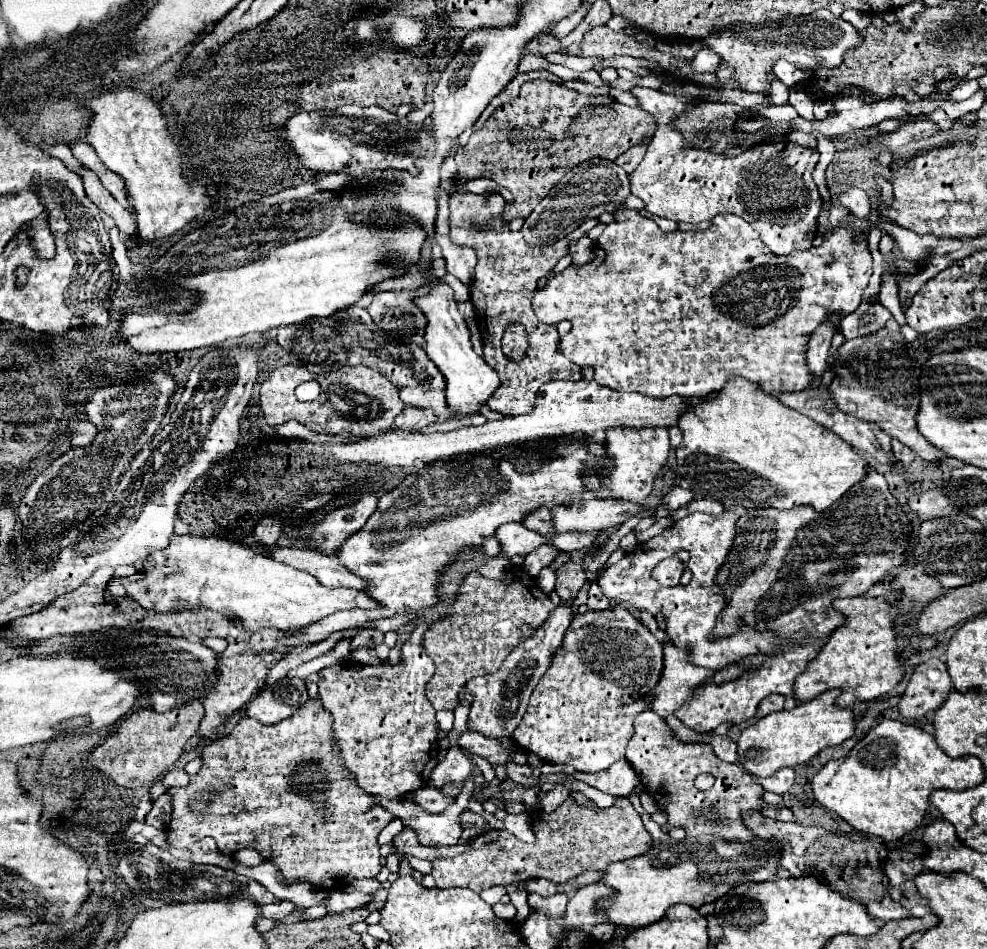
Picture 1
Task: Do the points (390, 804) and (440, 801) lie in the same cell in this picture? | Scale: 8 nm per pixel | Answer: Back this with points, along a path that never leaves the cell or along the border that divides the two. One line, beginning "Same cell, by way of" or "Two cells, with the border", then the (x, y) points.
Two cells, with the border (413, 792), (416, 804), (419, 807), (422, 807), (428, 813), (438, 815), (446, 811), (447, 807), (456, 801), (456, 797), (447, 795), (441, 790)

